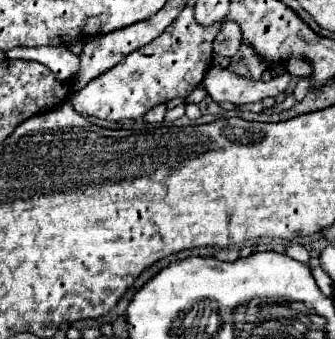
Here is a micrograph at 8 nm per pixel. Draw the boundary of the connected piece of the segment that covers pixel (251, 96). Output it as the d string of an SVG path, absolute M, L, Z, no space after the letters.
M212 65L208 69L208 73L204 75L204 85L208 95L216 101L216 103L234 103L234 105L244 105L244 103L254 103L260 101L264 97L276 97L282 91L286 91L288 83L290 83L290 75L278 75L270 81L254 81L254 79L246 79L236 75L230 69Z

